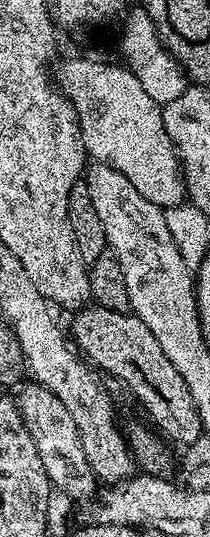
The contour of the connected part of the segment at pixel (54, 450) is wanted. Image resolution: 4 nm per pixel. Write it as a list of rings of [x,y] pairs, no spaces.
[[[26,381],[17,388],[16,402],[26,422],[26,428],[36,441],[36,449],[44,461],[44,469],[48,473],[51,484],[66,492],[74,501],[86,499],[94,491],[96,476],[80,445],[80,437],[76,429],[76,421],[72,421],[72,413],[60,405],[57,397],[40,383]]]

